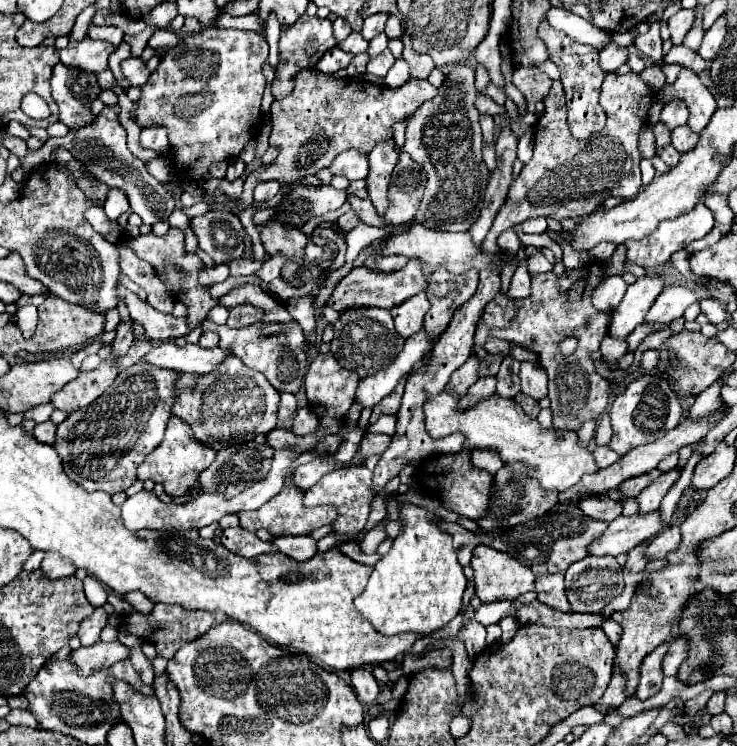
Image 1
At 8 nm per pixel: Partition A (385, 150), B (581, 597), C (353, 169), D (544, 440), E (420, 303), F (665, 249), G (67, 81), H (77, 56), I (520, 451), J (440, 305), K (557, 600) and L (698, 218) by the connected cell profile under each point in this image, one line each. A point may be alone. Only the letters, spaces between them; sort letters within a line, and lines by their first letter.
A
B
C
D I
E
F L
G
H
J
K

